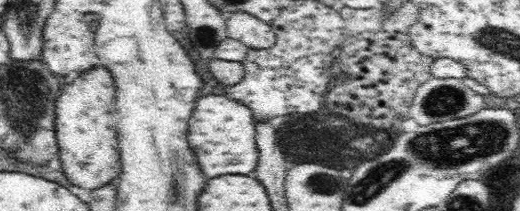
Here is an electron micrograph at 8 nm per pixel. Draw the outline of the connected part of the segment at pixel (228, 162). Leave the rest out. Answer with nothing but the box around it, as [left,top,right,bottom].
[183,95,257,178]

